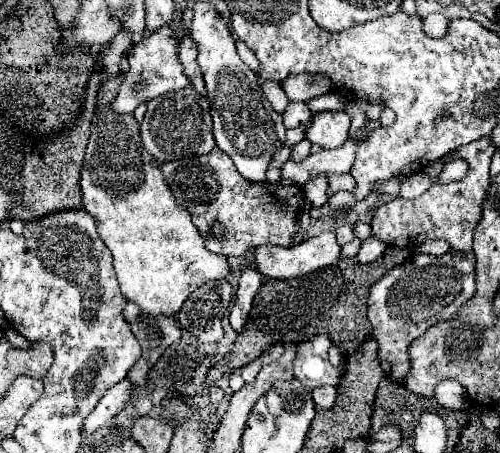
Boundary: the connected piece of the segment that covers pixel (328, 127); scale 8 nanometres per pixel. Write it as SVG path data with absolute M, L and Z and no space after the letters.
M323 111L307 127L307 139L323 149L339 149L349 137L351 119L345 111Z

